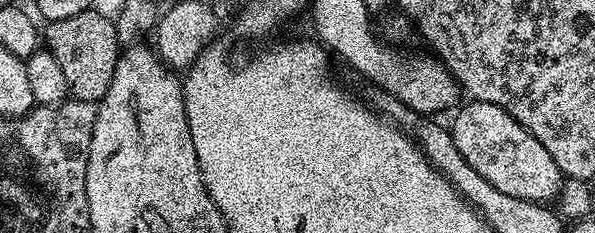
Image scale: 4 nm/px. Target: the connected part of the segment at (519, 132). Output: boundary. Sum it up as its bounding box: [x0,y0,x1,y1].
[452,101,564,204]

